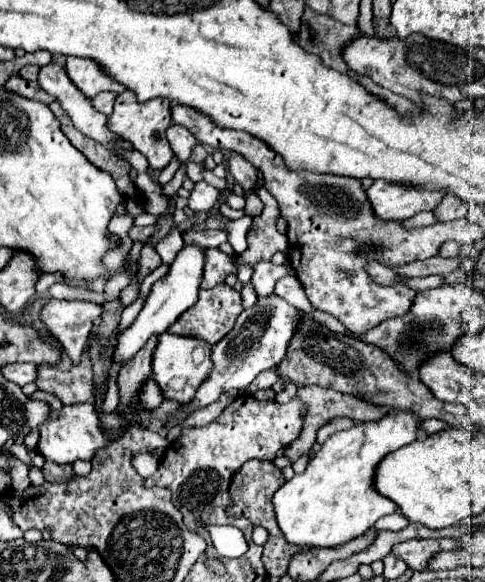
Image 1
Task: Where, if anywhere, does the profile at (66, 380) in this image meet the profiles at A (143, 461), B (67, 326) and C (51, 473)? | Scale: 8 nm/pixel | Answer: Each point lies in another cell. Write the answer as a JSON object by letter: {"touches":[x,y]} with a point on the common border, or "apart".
{"A":"apart","B":{"touches":[70,358]},"C":"apart"}

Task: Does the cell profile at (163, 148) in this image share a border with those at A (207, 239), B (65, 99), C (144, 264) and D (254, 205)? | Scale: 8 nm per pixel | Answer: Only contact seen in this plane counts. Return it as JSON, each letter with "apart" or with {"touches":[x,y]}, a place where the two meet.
{"A":"apart","B":{"touches":[110,131]},"C":"apart","D":"apart"}

